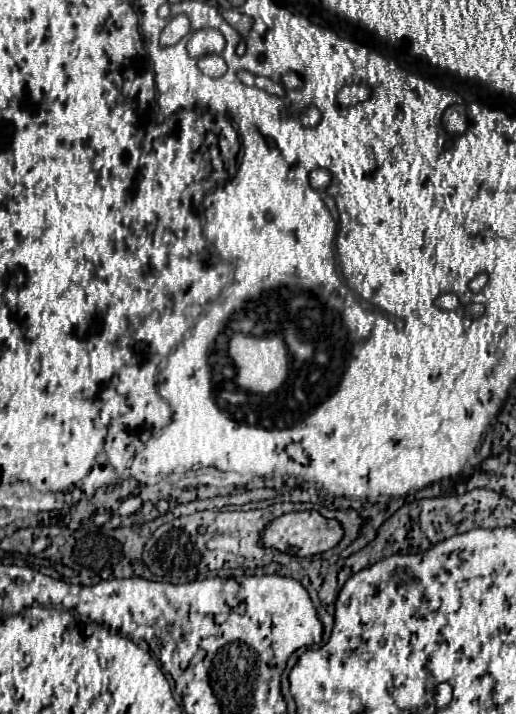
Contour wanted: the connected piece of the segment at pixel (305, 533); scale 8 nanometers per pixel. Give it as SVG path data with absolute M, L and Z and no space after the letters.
M290 512L266 526L262 532L262 546L274 548L290 556L314 556L334 548L342 538L342 528L336 520L326 520L318 512Z

